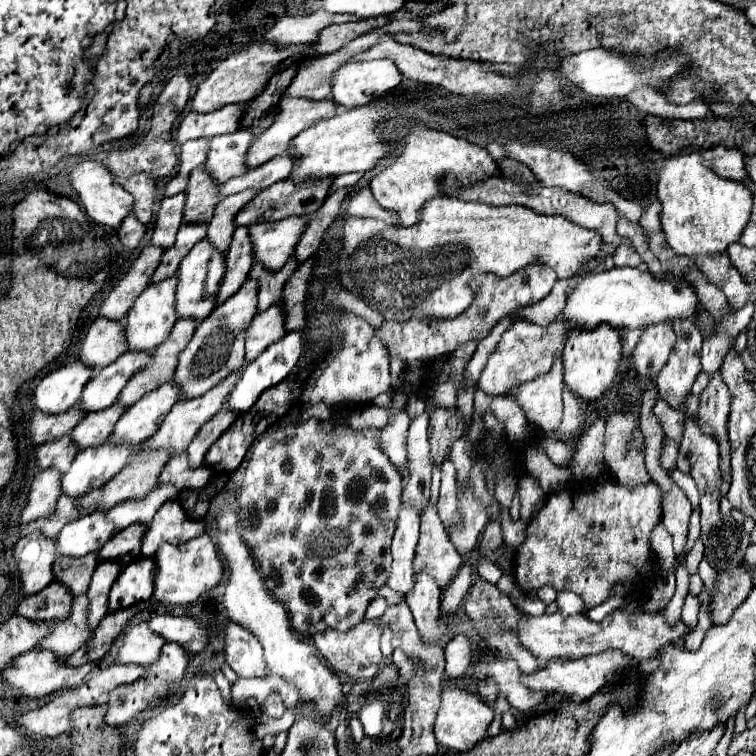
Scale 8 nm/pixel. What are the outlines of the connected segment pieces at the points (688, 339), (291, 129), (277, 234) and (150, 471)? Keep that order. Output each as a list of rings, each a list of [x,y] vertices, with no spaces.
[[[674,320],[672,328],[678,336],[674,350],[656,378],[660,396],[672,406],[680,406],[684,394],[690,392],[696,376],[700,374],[700,348],[702,334],[692,320]]]
[[[282,98],[280,110],[278,110],[278,114],[276,114],[276,118],[274,118],[274,124],[272,124],[266,132],[262,132],[262,134],[256,138],[256,142],[252,144],[252,148],[250,148],[248,156],[246,156],[248,168],[258,168],[258,166],[264,164],[266,160],[274,158],[274,156],[278,156],[278,154],[284,154],[284,152],[288,150],[290,142],[292,142],[302,130],[306,130],[308,126],[316,124],[318,120],[332,118],[334,114],[336,114],[336,104],[334,104],[334,100],[330,100],[330,98],[324,98],[324,100]]]
[[[290,216],[278,222],[250,226],[254,258],[272,272],[282,268],[286,260],[294,254],[294,248],[306,226],[306,216]]]
[[[166,450],[138,452],[136,456],[132,456],[130,464],[122,472],[118,472],[118,476],[114,476],[102,488],[96,488],[94,492],[82,496],[80,504],[84,508],[96,506],[96,510],[108,510],[118,502],[146,496],[158,486],[158,476],[168,464],[170,456],[172,454]]]

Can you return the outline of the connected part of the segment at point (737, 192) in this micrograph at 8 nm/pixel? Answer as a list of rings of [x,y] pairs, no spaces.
[[[700,148],[684,150],[678,156],[666,158],[666,162],[660,170],[660,178],[658,178],[658,200],[664,206],[662,208],[662,228],[664,228],[668,244],[680,256],[700,258],[700,260],[714,256],[714,254],[722,254],[722,252],[726,252],[726,248],[732,242],[738,242],[746,224],[750,222],[750,214],[752,214],[752,192],[740,182],[720,178],[716,172],[706,168],[702,162],[704,160],[702,160]]]

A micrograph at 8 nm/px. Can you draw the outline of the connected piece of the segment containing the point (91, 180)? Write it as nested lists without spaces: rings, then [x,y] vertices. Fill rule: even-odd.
[[[86,160],[82,164],[76,166],[76,170],[72,172],[70,176],[70,184],[72,188],[78,192],[78,198],[86,210],[86,214],[98,222],[98,224],[106,224],[110,226],[112,230],[118,230],[122,226],[122,220],[132,214],[132,208],[134,208],[134,198],[130,192],[126,192],[122,188],[122,184],[110,174],[110,170],[102,164],[102,162],[92,162],[92,160]]]

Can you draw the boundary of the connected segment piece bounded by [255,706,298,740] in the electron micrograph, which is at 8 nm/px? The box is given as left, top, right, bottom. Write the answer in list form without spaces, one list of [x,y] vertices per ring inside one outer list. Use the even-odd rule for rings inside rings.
[[[298,706],[286,710],[286,714],[280,720],[274,720],[270,716],[262,716],[260,714],[255,726],[255,732],[258,739],[263,740],[268,734],[280,734],[280,732],[288,732],[290,726],[294,724],[298,714]]]

